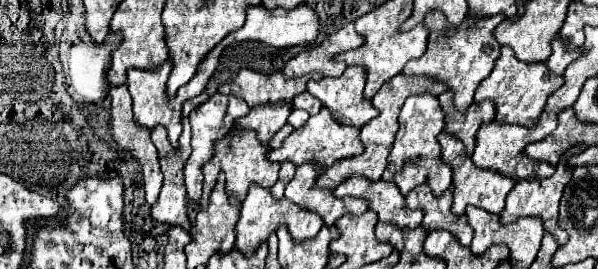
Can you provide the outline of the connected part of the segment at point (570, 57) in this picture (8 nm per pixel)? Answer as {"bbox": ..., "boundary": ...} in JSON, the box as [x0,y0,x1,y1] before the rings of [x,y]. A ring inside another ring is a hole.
{"bbox":[546,38,580,74],"boundary":[[[554,38],[554,40],[552,40],[552,56],[546,60],[548,68],[550,68],[552,72],[556,72],[556,74],[562,74],[562,72],[566,70],[566,66],[580,56],[580,50],[568,52],[568,50],[562,50],[562,48],[564,48],[562,40],[560,40],[560,38]]]}

